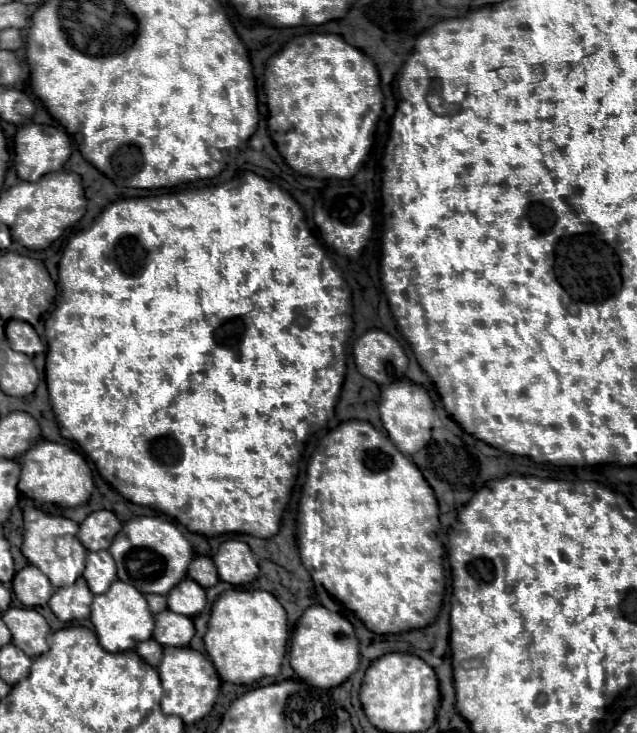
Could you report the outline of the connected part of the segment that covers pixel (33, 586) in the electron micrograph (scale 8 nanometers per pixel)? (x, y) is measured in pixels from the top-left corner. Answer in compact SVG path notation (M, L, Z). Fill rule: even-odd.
M27 565L15 575L13 593L25 607L43 607L53 595L53 585L35 565Z

